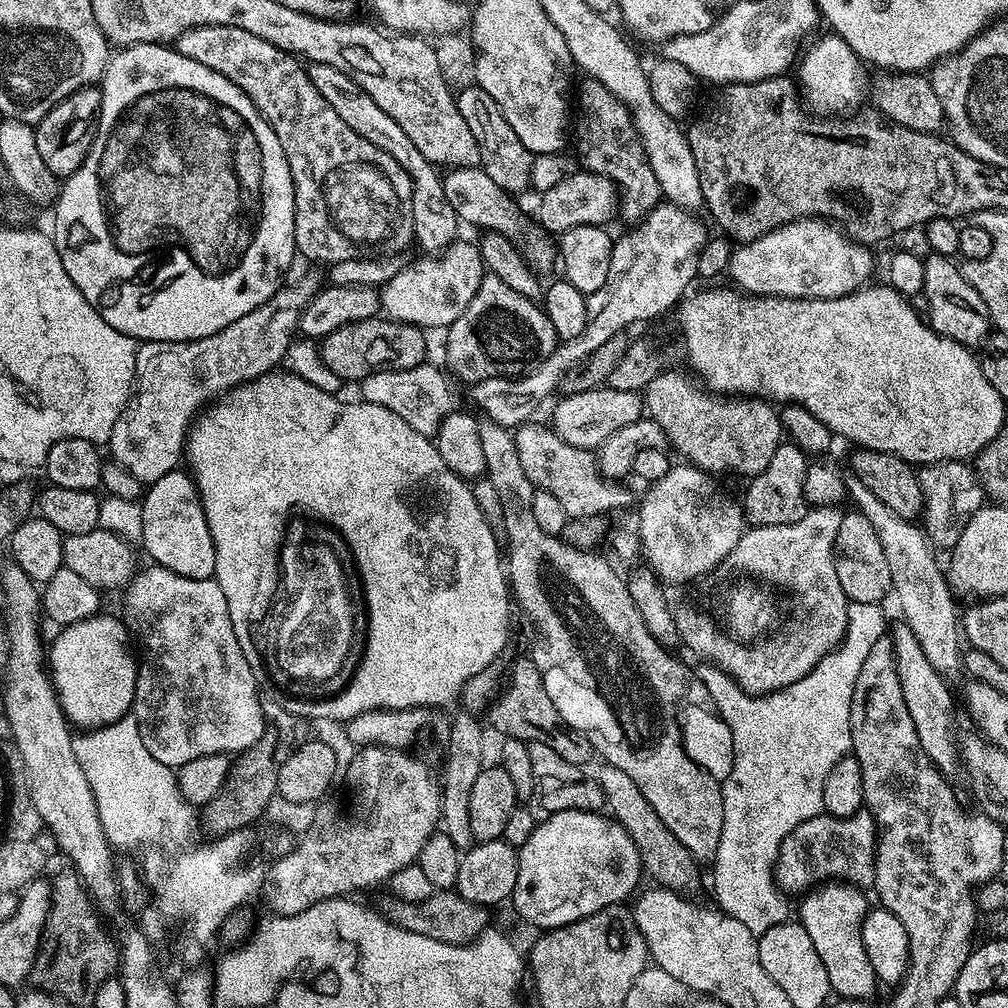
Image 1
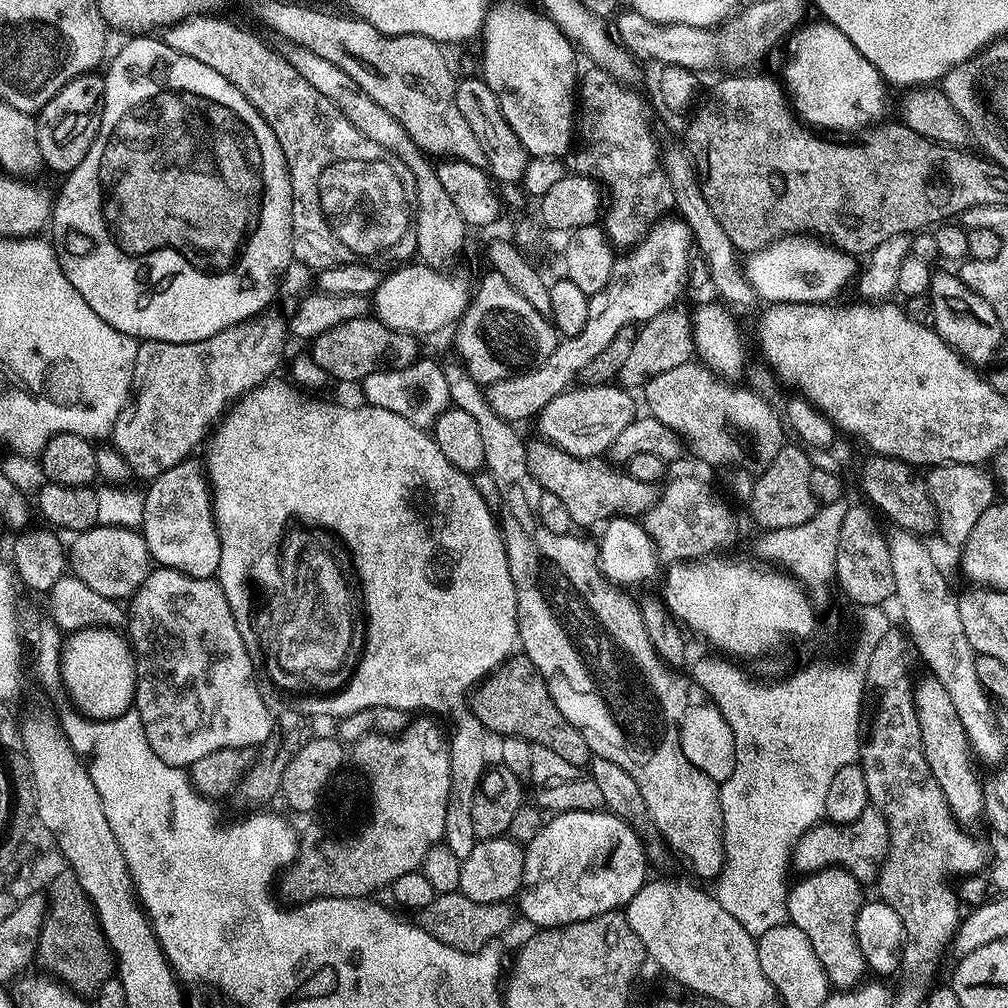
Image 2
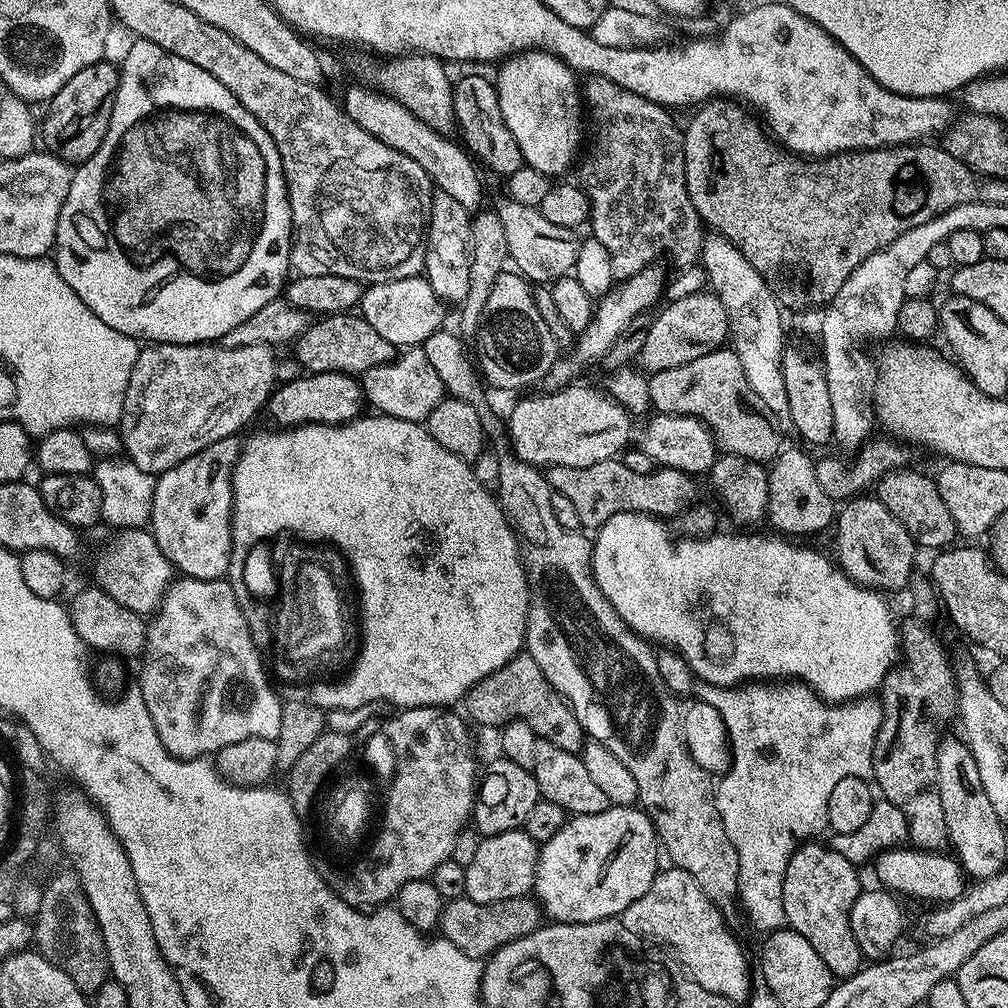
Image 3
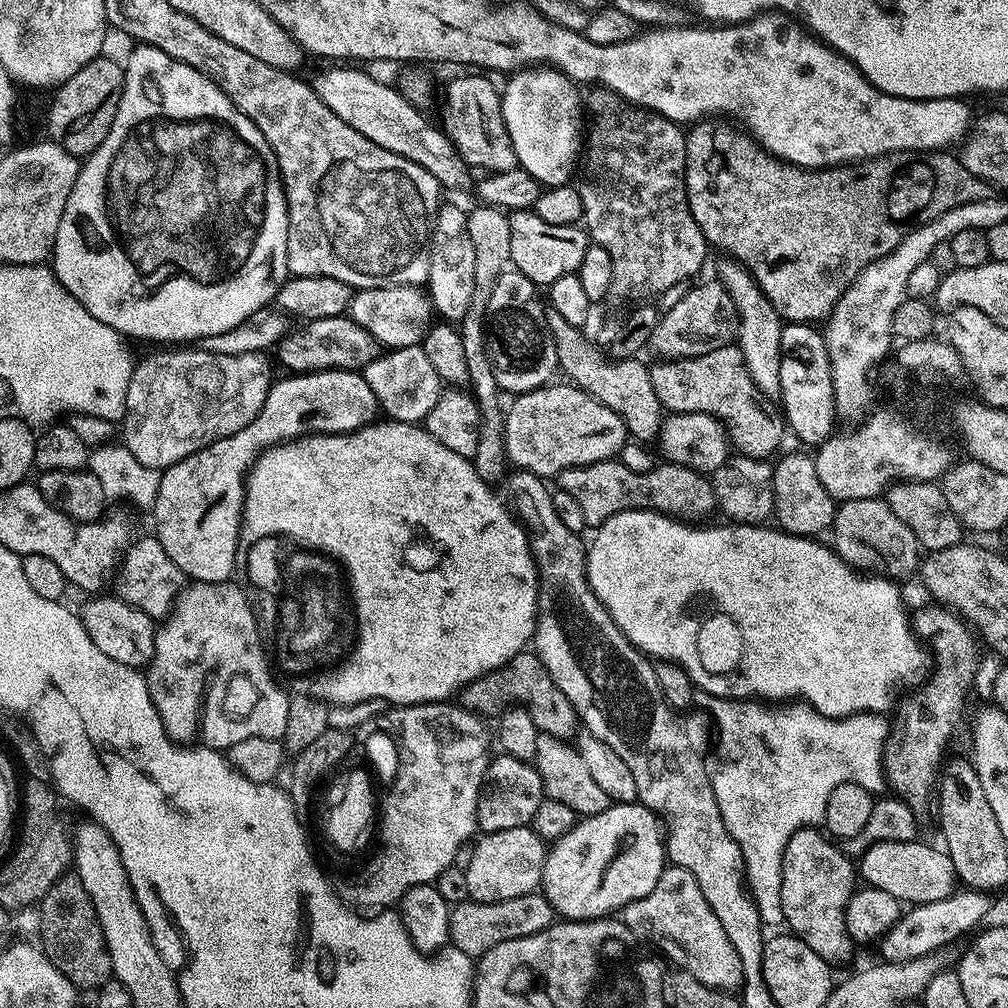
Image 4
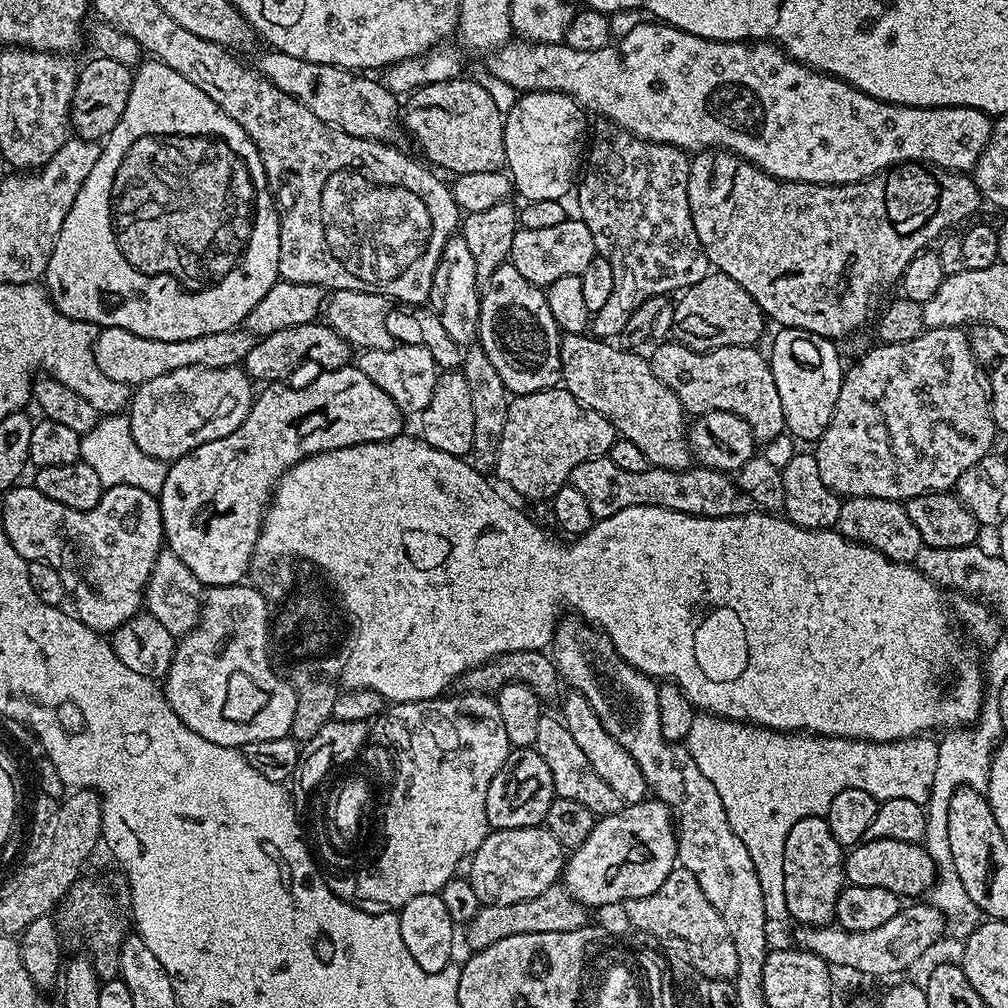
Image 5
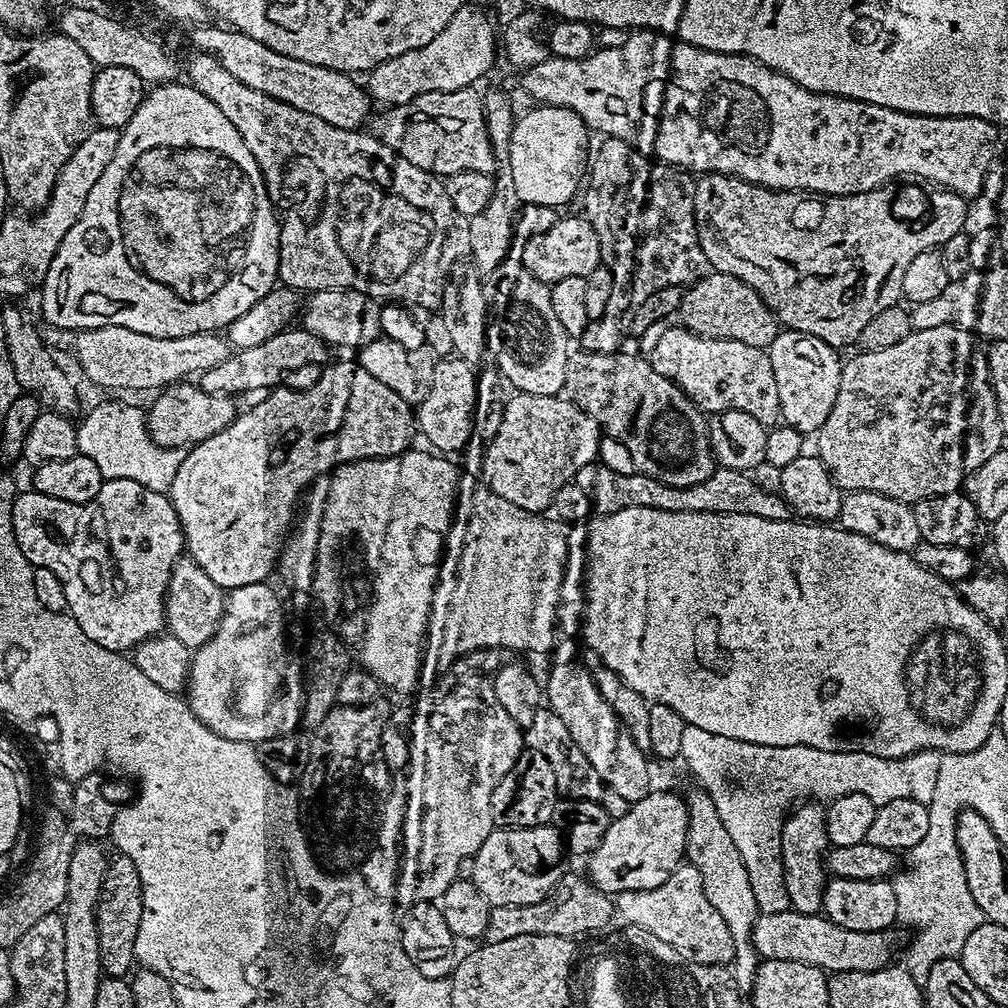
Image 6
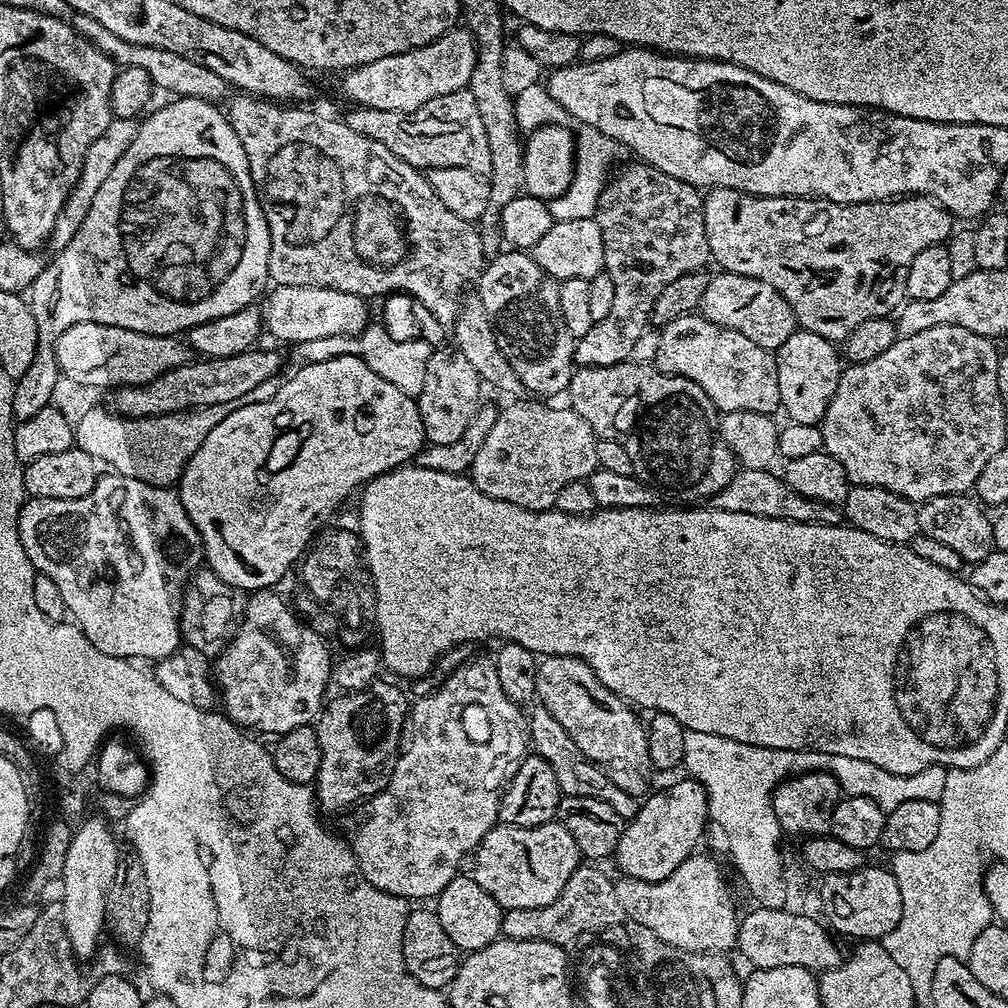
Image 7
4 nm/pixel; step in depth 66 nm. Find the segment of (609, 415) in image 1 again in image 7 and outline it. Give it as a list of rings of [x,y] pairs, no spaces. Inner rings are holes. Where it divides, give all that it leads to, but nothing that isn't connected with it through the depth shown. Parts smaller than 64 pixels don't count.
[[[520,400],[499,409],[494,427],[478,450],[470,469],[470,478],[495,500],[514,502],[526,510],[547,512],[555,509],[556,495],[562,486],[575,480],[587,480],[598,466],[597,436],[571,406],[547,408],[532,400]]]

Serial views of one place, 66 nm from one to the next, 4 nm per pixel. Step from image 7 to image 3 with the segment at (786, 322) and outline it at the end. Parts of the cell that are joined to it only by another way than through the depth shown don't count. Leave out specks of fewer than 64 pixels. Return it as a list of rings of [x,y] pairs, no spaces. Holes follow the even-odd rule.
[[[701,290],[689,297],[665,303],[652,316],[652,325],[646,334],[646,343],[642,346],[638,364],[648,374],[670,370],[674,366],[694,362],[694,358],[702,358],[702,354],[710,354],[717,348],[725,347],[728,339],[729,326],[725,306],[715,292]]]

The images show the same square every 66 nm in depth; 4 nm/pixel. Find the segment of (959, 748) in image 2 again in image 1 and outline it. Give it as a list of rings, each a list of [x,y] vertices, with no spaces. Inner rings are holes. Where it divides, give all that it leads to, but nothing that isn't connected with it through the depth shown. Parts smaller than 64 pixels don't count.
[[[903,622],[891,625],[890,639],[892,657],[896,659],[898,682],[902,686],[902,696],[906,698],[906,710],[914,718],[914,730],[918,730],[918,742],[922,750],[932,760],[932,765],[945,774],[952,774],[958,768],[958,732],[952,729],[956,724],[956,712],[952,709],[952,692],[945,677],[926,658],[914,630]]]

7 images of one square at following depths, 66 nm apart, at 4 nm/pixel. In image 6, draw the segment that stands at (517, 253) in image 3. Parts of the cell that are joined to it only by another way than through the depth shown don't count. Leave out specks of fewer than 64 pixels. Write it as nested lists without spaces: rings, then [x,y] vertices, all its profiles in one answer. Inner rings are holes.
[[[561,215],[550,226],[550,230],[542,230],[542,234],[534,234],[523,241],[518,248],[518,258],[543,284],[551,285],[562,278],[582,278],[588,276],[590,270],[601,267],[600,243],[594,226],[583,215]]]

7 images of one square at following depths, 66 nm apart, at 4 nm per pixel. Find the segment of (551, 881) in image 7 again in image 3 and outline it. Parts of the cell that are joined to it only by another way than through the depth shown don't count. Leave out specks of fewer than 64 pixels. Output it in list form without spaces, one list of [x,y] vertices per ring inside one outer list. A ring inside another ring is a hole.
[[[517,830],[485,836],[479,843],[474,862],[464,869],[464,896],[467,899],[483,904],[493,904],[502,902],[506,898],[526,896],[533,891],[536,863],[540,857],[540,850],[535,840],[526,835],[523,830]]]

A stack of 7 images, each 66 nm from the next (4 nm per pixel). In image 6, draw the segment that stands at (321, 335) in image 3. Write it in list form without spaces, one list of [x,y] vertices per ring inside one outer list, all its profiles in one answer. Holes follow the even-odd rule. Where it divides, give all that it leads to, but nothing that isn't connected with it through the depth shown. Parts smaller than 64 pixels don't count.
[[[289,326],[283,332],[274,334],[274,338],[266,338],[259,346],[249,348],[237,348],[232,355],[214,366],[214,370],[206,370],[199,373],[198,383],[202,390],[207,392],[222,392],[225,394],[237,394],[236,392],[260,392],[275,389],[283,385],[284,380],[291,372],[304,368],[307,364],[320,364],[324,366],[329,363],[329,345],[324,340],[308,332],[302,326]]]

